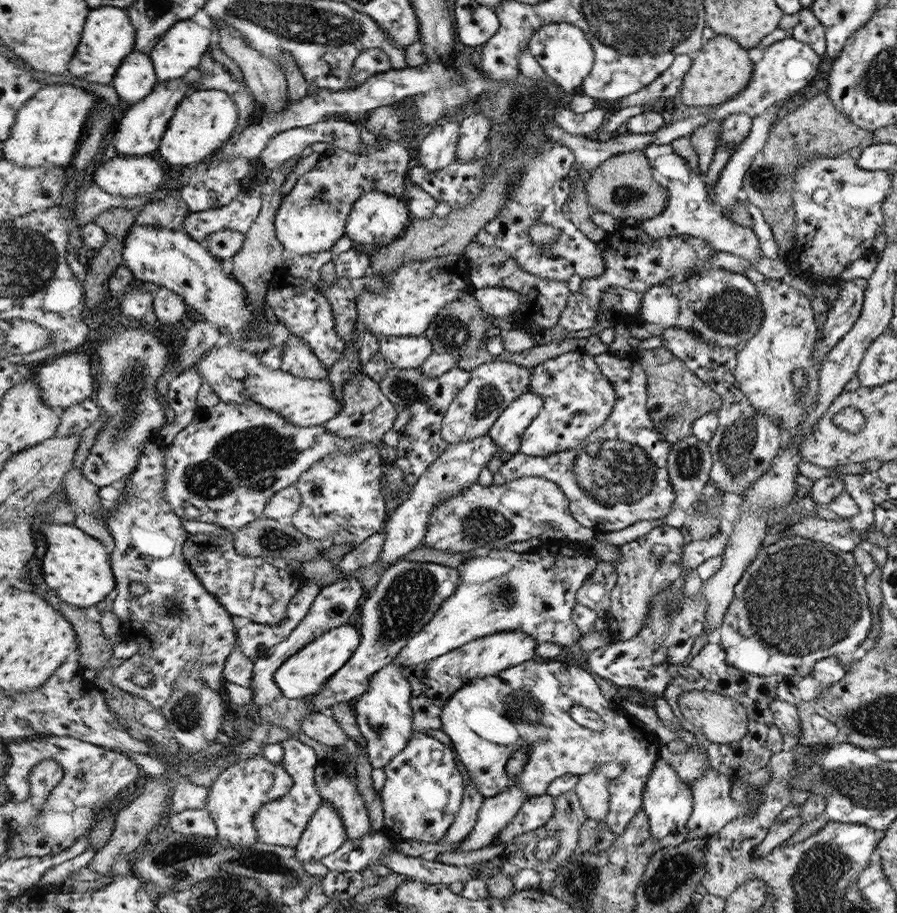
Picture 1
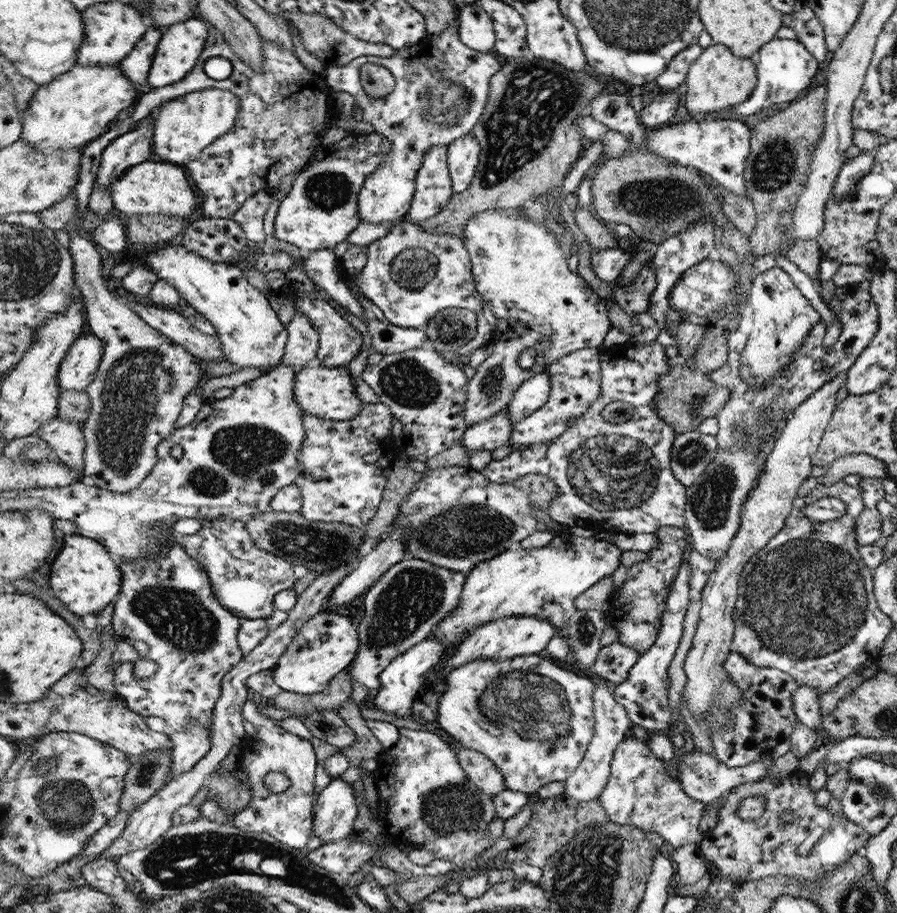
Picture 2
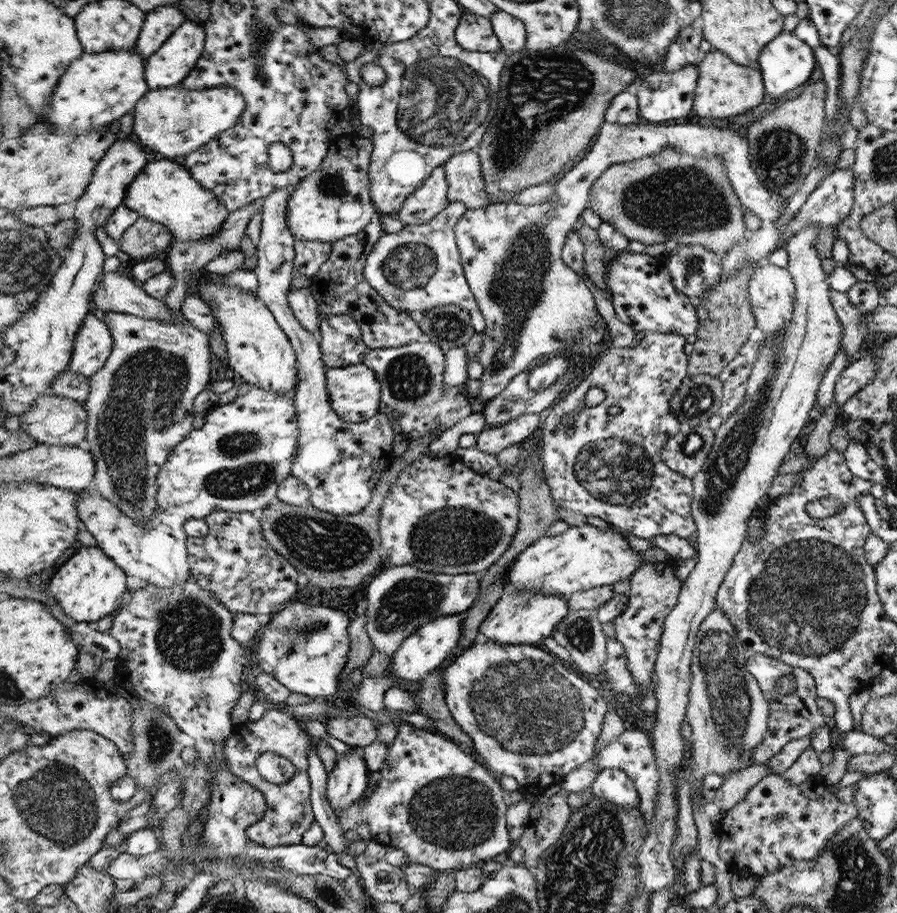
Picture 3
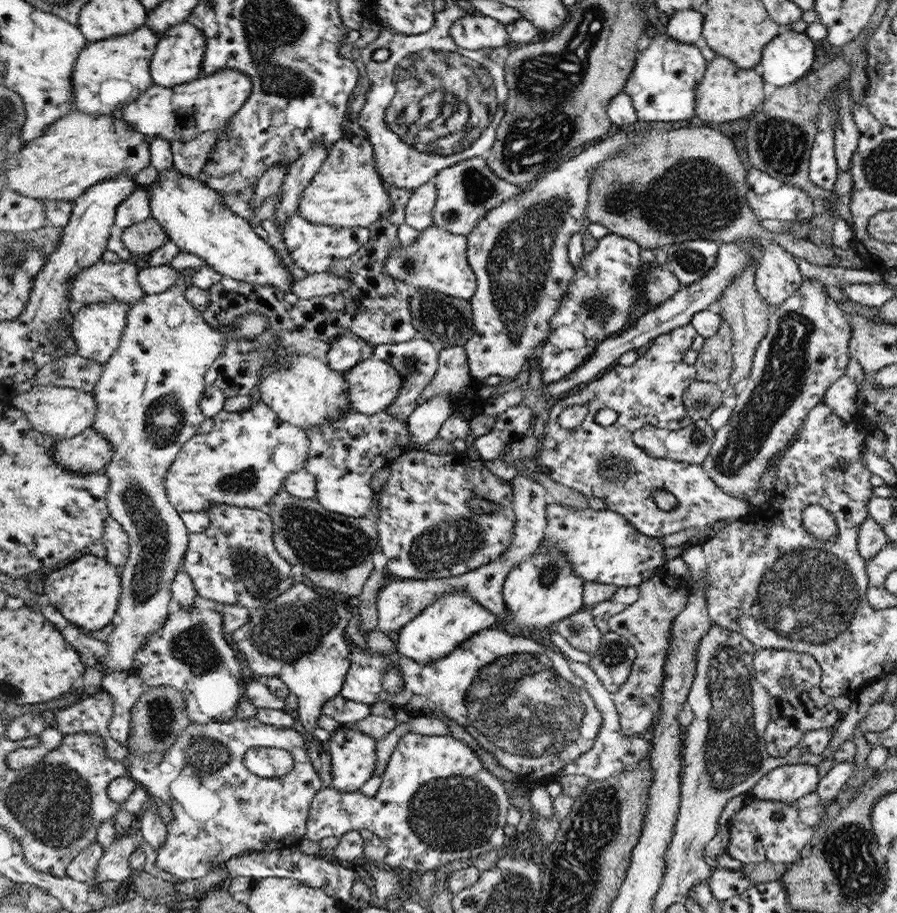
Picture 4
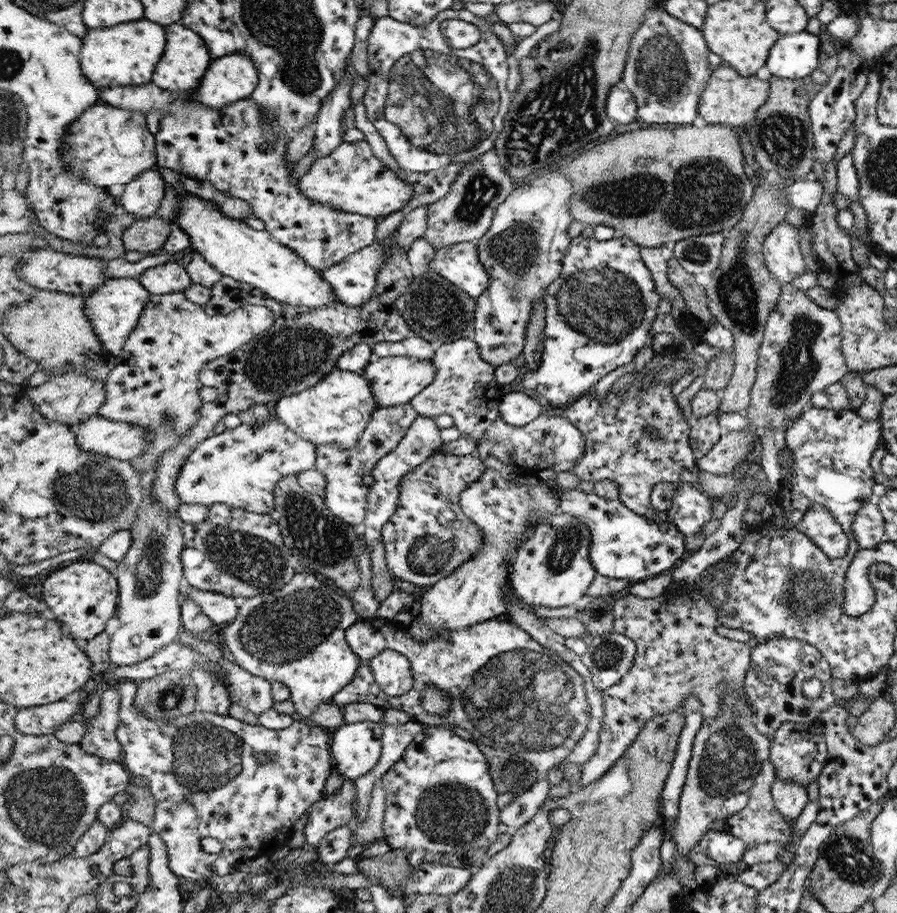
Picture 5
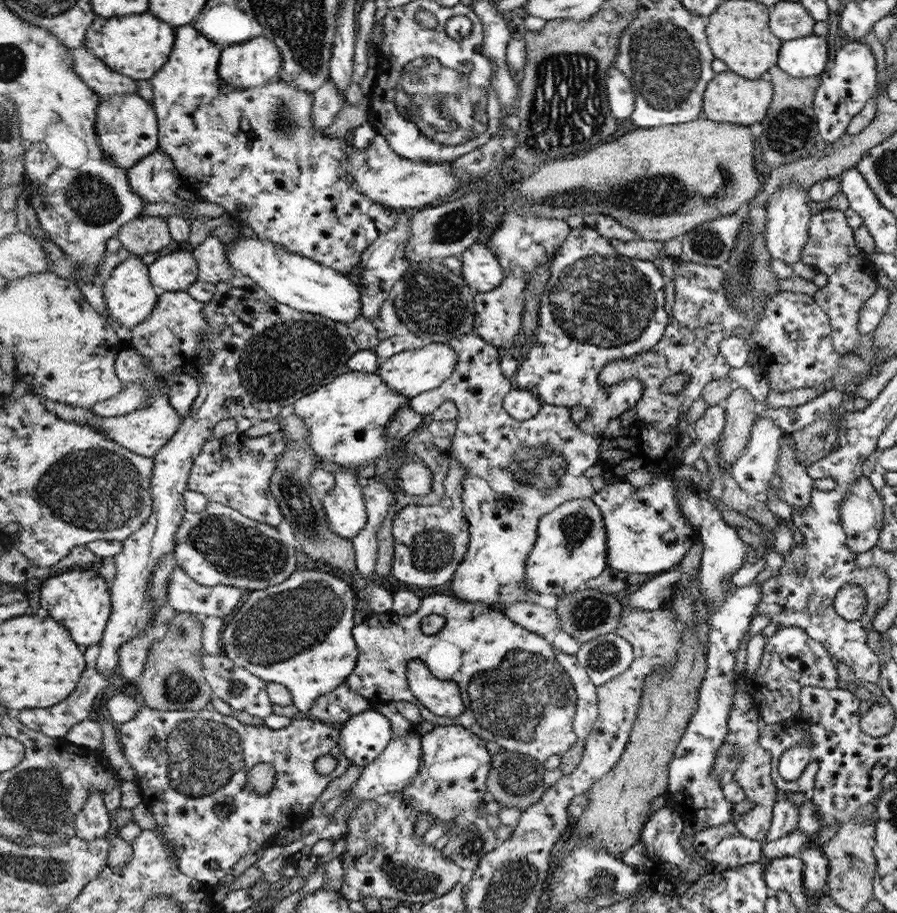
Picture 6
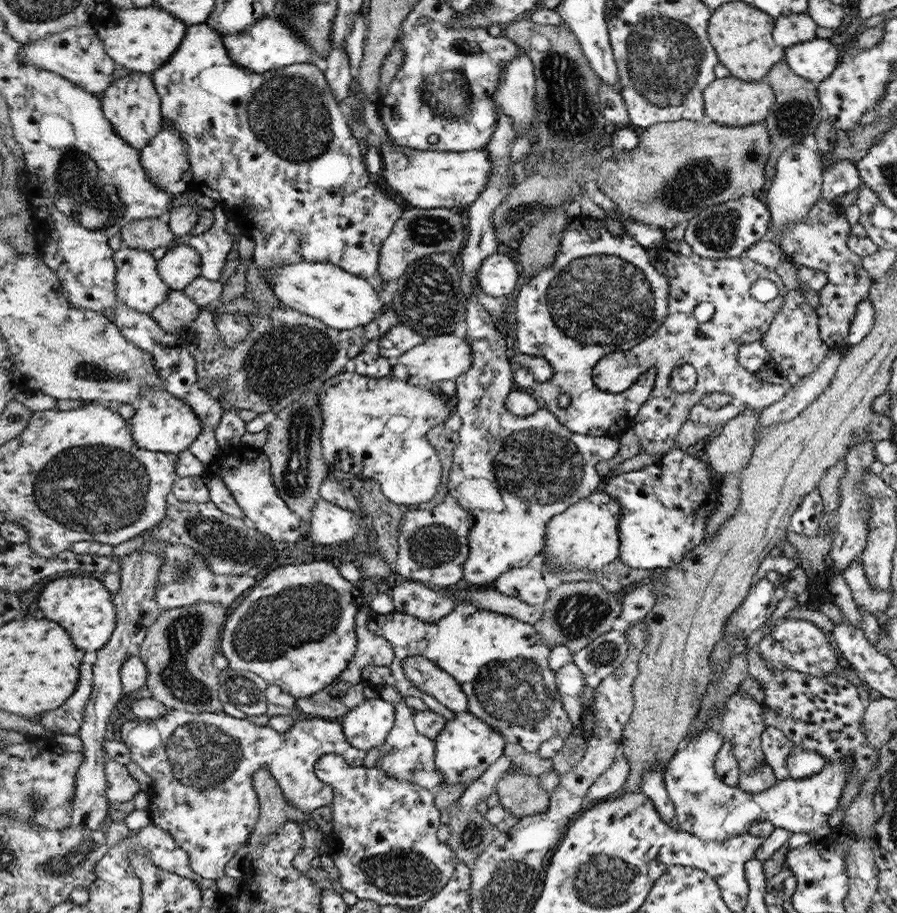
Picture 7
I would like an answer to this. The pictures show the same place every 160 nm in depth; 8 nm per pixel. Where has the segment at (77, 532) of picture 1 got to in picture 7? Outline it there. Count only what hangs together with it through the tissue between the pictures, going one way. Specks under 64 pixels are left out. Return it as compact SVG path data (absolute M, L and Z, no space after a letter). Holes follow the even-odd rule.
M72 575L51 581L43 590L38 603L46 619L64 624L76 646L86 650L86 658L102 650L110 638L113 638L119 624L119 611L114 593L104 585L104 581L90 576Z

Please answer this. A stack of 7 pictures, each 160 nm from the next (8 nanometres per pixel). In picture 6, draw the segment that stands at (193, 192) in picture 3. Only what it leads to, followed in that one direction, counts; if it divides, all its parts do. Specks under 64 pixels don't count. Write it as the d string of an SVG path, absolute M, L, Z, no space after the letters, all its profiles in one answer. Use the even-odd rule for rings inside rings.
M237 234L230 246L226 246L226 257L238 275L251 278L258 287L280 304L288 305L300 312L327 317L330 321L352 322L362 315L360 286L346 273L320 264L299 254L288 252L268 239L249 238Z

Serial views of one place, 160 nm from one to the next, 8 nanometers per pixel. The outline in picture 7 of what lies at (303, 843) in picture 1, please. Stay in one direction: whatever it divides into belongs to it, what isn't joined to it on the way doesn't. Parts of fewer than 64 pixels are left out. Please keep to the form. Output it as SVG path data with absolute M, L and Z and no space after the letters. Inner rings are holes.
M378 695L373 699L366 699L362 704L341 717L339 721L343 724L343 732L347 740L356 748L366 751L370 750L370 748L381 748L395 724L395 705L384 701Z

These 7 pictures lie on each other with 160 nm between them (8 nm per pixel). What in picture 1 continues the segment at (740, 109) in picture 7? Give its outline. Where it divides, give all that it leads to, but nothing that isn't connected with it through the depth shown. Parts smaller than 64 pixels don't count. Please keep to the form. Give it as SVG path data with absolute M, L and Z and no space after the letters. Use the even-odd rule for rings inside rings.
M732 37L712 38L703 51L696 52L693 57L691 70L684 76L683 87L680 90L682 102L687 106L717 106L734 98L750 84L754 63L750 61L749 50L744 49Z

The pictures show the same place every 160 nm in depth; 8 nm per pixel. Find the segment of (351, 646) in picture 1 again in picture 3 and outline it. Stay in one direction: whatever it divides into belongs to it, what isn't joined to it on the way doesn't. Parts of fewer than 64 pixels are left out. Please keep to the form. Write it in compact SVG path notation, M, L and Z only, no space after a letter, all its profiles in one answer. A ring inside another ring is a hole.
M289 601L280 612L276 612L270 618L270 622L263 626L260 632L256 633L254 643L259 644L256 662L264 672L271 674L291 692L305 694L312 700L328 698L338 692L339 676L350 659L351 638L348 633L350 623L348 615L340 609Z

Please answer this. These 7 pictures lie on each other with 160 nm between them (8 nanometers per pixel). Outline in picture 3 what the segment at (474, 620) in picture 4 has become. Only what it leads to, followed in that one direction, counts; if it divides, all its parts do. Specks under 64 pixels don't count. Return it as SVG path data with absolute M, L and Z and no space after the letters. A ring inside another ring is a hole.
M459 613L435 618L420 626L407 640L404 640L399 650L395 652L388 668L389 672L394 673L395 677L400 680L407 680L408 686L411 686L411 682L416 682L416 680L421 681L452 655L463 638L463 626L464 618L459 616Z

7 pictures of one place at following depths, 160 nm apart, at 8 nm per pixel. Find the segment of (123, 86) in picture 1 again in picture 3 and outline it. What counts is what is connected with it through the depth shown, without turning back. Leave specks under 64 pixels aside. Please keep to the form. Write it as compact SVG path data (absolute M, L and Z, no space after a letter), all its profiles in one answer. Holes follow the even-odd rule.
M180 3L176 6L164 6L160 9L153 10L147 14L147 23L144 26L142 37L137 45L140 53L144 54L144 59L147 61L152 56L156 55L160 49L164 47L164 44L168 43L168 40L172 39L178 28L184 26L189 19L184 15L184 12L180 9Z

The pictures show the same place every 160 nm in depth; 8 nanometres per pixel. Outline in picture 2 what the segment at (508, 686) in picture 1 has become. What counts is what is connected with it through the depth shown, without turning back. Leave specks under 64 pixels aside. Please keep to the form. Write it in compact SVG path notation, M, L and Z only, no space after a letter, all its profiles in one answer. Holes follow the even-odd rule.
M538 653L534 655L517 656L508 659L487 658L486 660L473 660L471 663L463 664L460 668L455 668L450 674L447 674L444 682L444 691L439 700L439 718L436 722L440 728L446 731L458 744L464 748L475 750L489 758L495 765L496 769L504 778L507 794L523 795L525 797L537 793L542 786L549 782L565 781L569 779L572 772L579 767L579 764L586 758L587 748L595 734L595 714L592 714L592 694L594 692L594 682L592 678L582 678L560 666L556 666L550 660L544 660ZM632 726L612 754L610 777L598 797L600 805L612 822L655 832L674 850L684 845L699 844L703 838L699 822L705 804L690 798L679 781L670 778L666 764L650 751L648 741L630 737L630 729Z

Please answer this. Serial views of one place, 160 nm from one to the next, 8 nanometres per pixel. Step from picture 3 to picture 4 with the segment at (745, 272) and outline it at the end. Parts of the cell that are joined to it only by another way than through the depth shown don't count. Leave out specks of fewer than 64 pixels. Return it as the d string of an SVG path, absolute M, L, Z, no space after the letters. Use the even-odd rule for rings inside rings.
M722 318L718 332L705 339L693 364L702 382L724 385L733 371L733 340L731 326Z

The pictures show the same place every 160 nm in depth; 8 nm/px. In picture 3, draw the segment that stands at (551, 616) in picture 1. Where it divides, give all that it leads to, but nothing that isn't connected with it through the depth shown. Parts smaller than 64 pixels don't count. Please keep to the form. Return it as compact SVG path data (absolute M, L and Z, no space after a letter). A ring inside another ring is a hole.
M587 523L584 526L568 526L560 535L542 536L510 564L505 575L508 589L539 590L568 599L575 592L613 585L626 578L630 580L644 566L644 554L638 555L632 550L618 527L610 523L608 526L610 528L602 532Z

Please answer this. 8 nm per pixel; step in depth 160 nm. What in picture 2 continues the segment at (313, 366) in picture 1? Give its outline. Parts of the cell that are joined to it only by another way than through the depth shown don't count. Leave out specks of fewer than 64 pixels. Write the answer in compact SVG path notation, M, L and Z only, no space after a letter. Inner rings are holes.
M296 312L286 329L289 339L281 365L291 366L298 374L299 371L310 364L310 360L314 356L317 356L318 331L311 327L308 317L301 312Z

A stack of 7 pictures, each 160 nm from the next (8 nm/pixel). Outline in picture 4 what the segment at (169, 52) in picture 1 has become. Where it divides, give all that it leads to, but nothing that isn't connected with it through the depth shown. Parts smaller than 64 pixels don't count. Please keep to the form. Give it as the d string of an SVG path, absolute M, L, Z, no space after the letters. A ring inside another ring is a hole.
M184 23L170 28L160 42L152 66L155 84L164 87L176 87L192 83L204 76L203 63L207 59L208 38L201 28L194 24Z

